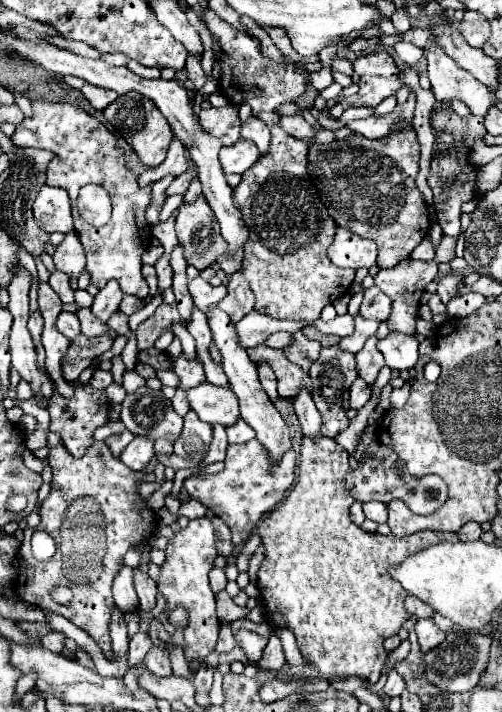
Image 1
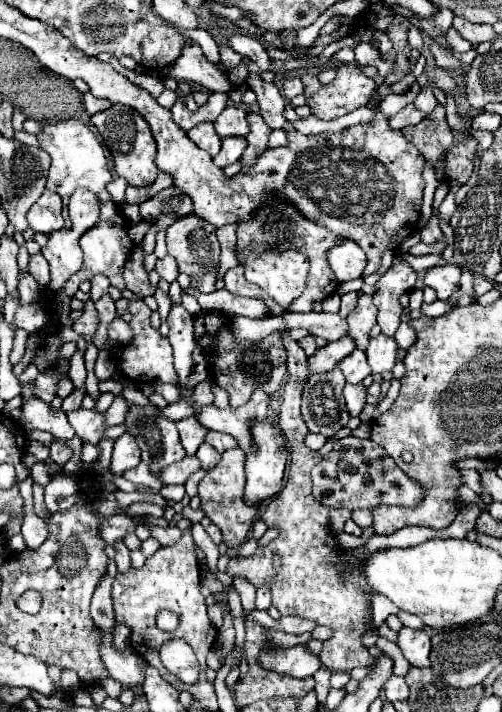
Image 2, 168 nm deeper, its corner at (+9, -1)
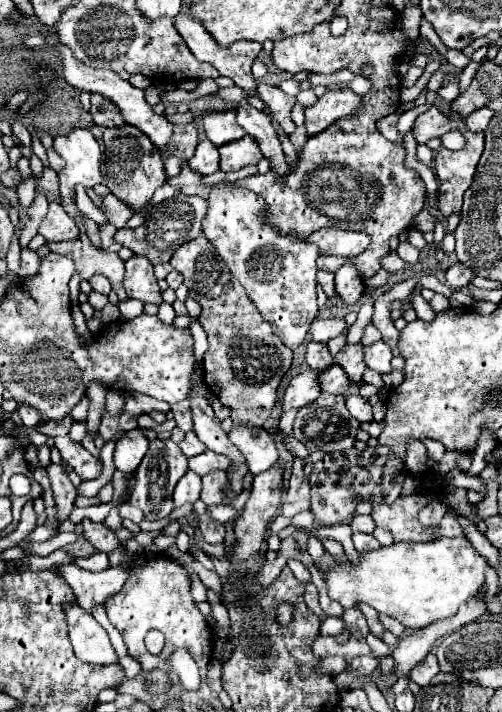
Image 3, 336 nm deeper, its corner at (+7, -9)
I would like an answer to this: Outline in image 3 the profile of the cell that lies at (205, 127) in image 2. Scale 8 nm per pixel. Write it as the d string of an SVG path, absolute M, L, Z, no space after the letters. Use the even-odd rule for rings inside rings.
M203 138L197 144L195 156L189 160L191 168L203 176L213 174L215 170L219 170L219 148L215 144L211 144L207 138Z

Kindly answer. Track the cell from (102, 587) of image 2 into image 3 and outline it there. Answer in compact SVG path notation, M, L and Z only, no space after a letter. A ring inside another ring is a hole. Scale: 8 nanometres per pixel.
M63 564L59 566L65 582L73 588L77 604L85 608L87 612L93 610L97 604L105 604L107 598L111 598L115 592L119 592L129 576L129 566L121 564L115 568L107 568L99 574L87 572L75 564Z

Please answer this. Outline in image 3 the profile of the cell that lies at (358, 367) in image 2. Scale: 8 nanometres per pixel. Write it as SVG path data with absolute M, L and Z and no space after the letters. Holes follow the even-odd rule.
M333 364L331 368L327 368L319 376L319 384L321 384L321 390L323 392L329 392L329 394L345 394L353 386L351 380L349 380L349 376L337 364Z

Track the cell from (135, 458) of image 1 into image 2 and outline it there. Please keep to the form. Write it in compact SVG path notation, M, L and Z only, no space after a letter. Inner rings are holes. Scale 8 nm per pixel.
M125 432L123 436L119 436L115 440L115 446L113 446L113 458L111 458L111 472L121 476L125 470L129 468L135 468L137 464L141 462L141 452L139 452L139 446L135 442L135 438Z

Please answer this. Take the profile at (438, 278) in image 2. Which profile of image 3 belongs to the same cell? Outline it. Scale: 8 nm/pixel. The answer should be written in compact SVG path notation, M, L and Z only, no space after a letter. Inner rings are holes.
M453 264L447 272L445 272L445 284L451 288L451 290L459 290L463 286L467 286L473 278L473 272L463 266L463 264Z

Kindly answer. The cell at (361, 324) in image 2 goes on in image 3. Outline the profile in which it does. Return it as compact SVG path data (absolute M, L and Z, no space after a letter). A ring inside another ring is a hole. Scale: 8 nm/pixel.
M363 342L347 344L335 356L335 364L339 364L353 382L361 382L361 376L367 370L367 364L363 364Z

